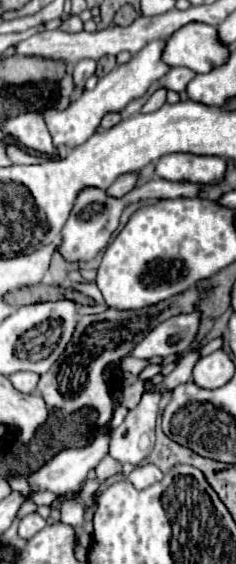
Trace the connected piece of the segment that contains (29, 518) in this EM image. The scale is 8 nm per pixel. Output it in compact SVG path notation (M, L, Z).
M30 513L30 515L26 515L26 517L20 521L18 533L20 533L20 537L30 539L30 537L34 537L38 531L42 531L42 527L46 527L46 519L42 519L38 513Z

